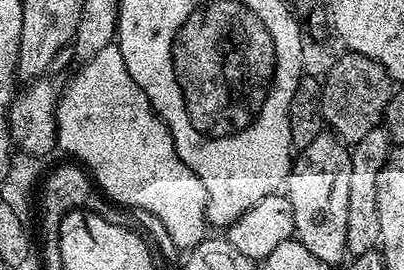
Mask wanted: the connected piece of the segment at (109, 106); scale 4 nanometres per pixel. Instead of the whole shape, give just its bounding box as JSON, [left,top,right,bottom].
[60,44,207,251]

